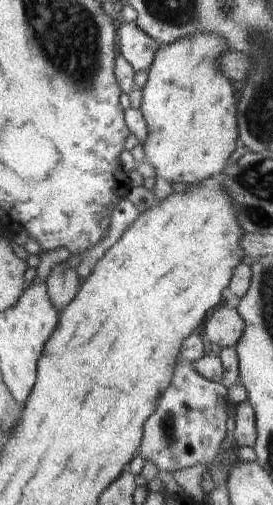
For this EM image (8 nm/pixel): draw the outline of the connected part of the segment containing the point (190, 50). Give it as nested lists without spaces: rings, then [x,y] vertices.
[[[190,34],[172,44],[160,46],[156,52],[148,78],[143,87],[142,106],[140,113],[148,124],[148,138],[144,140],[145,160],[154,166],[155,178],[164,178],[166,182],[184,184],[184,186],[199,186],[206,178],[219,177],[220,170],[228,164],[230,154],[238,146],[239,135],[236,114],[238,112],[238,95],[234,80],[228,80],[218,68],[219,54],[230,52],[226,42],[216,34]]]

